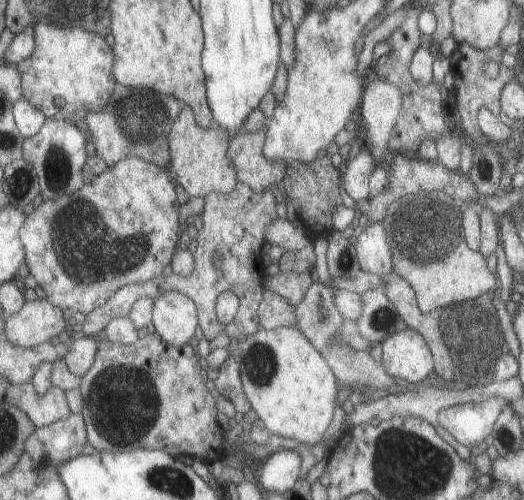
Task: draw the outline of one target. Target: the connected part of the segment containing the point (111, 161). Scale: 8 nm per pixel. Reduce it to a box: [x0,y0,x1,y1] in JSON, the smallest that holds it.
[86,84,182,168]

